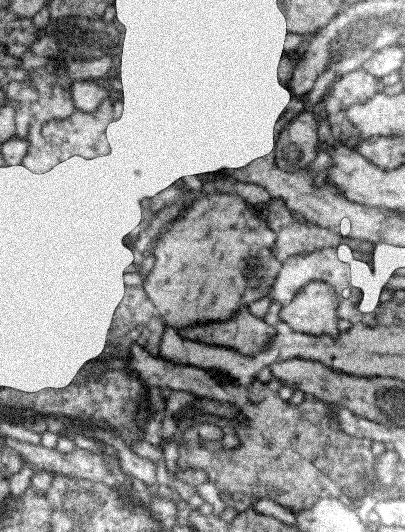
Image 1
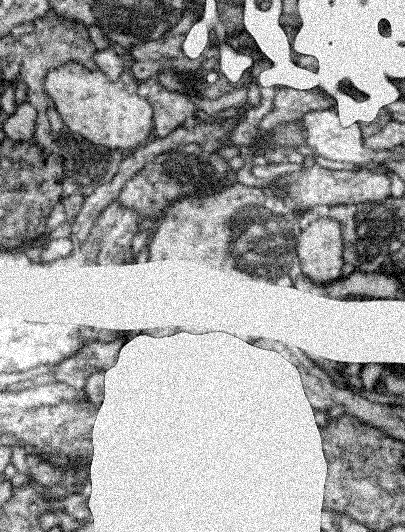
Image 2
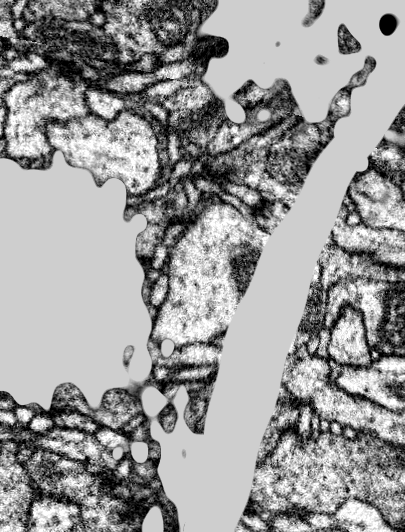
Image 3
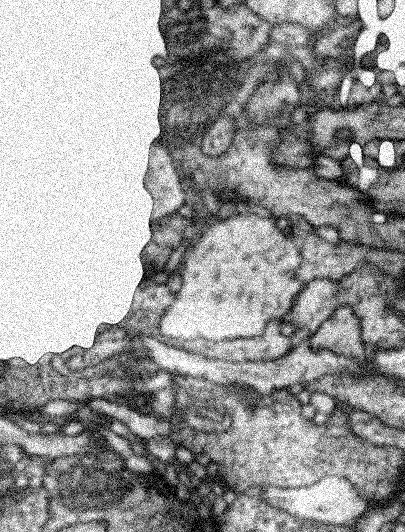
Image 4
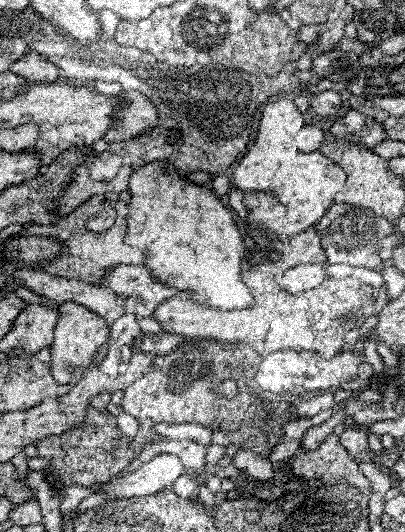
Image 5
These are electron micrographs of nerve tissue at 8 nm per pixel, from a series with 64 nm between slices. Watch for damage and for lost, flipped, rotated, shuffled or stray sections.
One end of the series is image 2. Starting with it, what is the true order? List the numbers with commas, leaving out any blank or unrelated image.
2, 3, 1, 4, 5

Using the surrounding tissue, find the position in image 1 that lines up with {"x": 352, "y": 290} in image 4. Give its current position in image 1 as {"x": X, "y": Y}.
{"x": 323, "y": 272}

